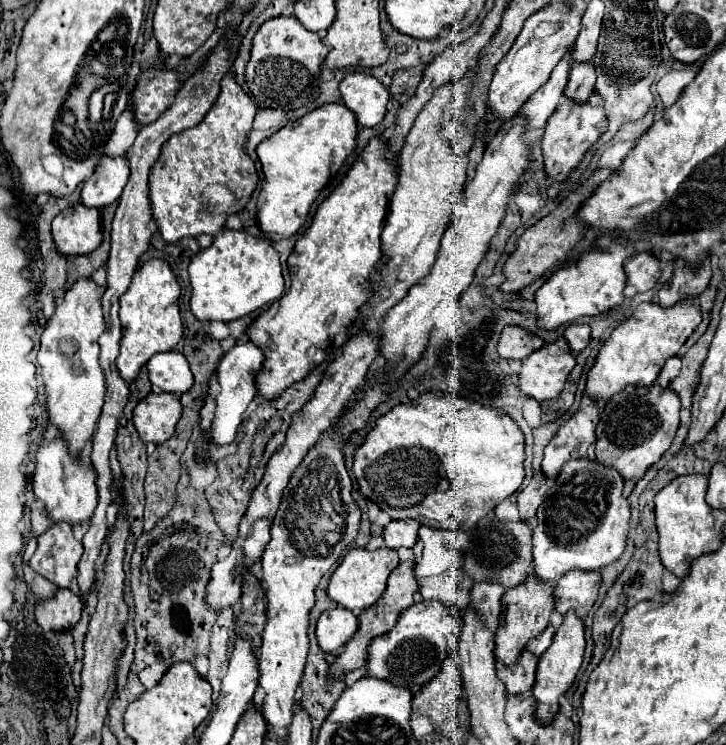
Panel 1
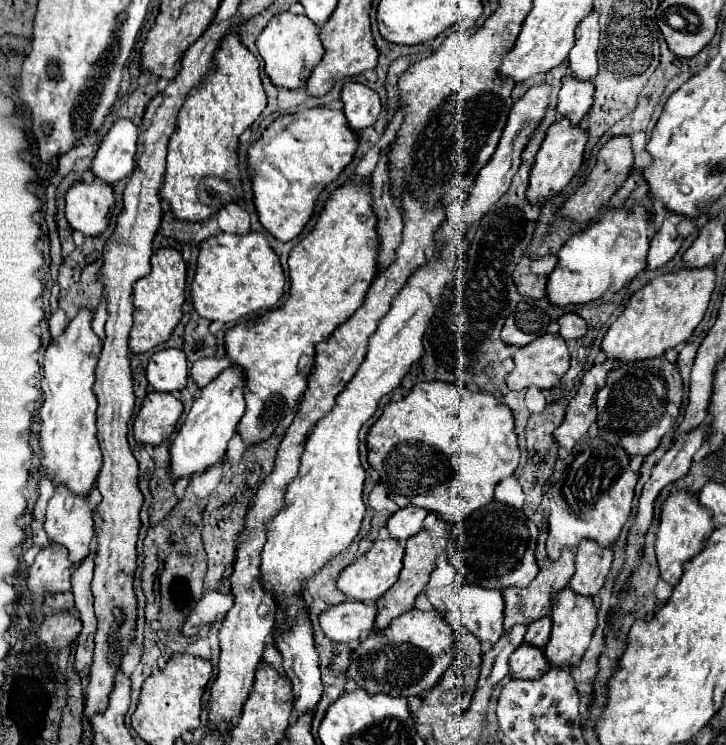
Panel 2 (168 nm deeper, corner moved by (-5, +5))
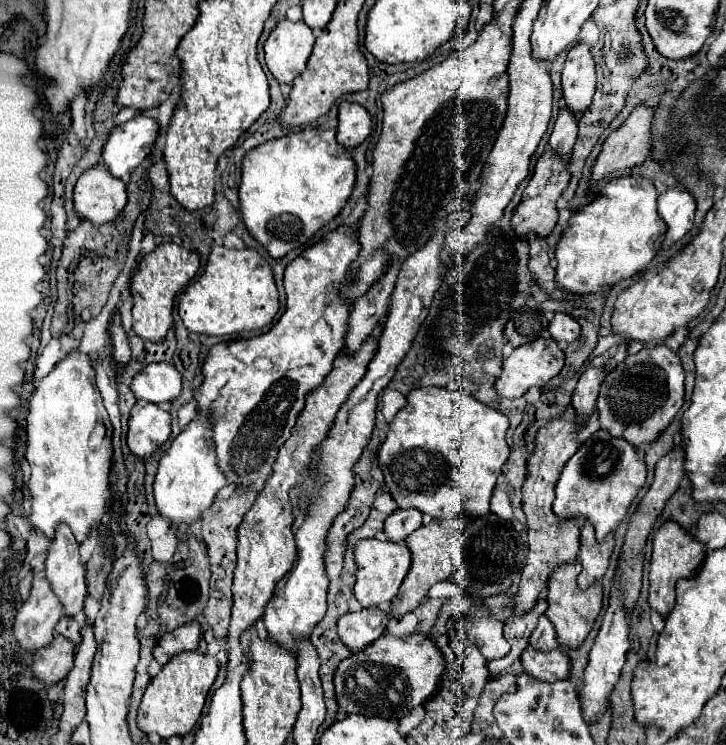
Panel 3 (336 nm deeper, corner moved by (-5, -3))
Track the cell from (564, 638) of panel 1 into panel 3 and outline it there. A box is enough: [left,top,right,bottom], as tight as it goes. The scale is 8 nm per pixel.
[547,564,601,650]

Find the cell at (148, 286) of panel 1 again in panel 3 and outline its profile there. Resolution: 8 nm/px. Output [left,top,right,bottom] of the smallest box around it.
[131,242,199,342]

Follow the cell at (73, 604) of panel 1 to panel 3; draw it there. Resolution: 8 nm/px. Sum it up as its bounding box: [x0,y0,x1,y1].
[33,634,75,684]

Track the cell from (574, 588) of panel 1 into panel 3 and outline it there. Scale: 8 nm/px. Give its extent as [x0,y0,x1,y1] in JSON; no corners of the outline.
[579,524,613,588]

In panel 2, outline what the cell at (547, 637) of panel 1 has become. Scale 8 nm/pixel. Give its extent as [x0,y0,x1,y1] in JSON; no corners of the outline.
[525,616,551,648]

